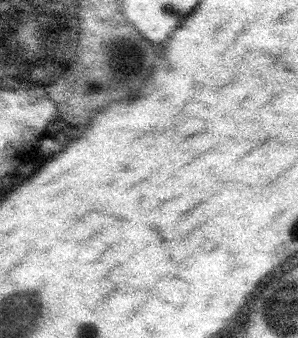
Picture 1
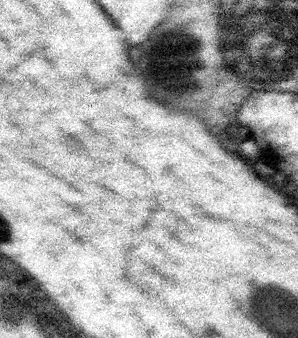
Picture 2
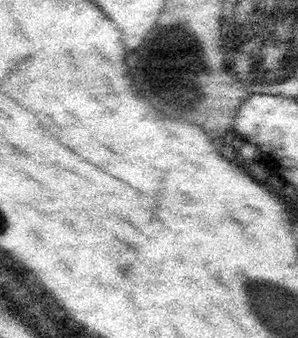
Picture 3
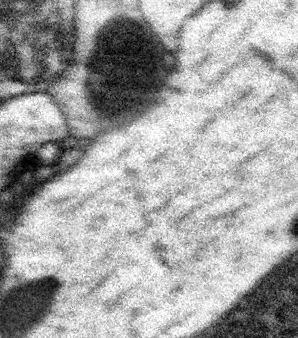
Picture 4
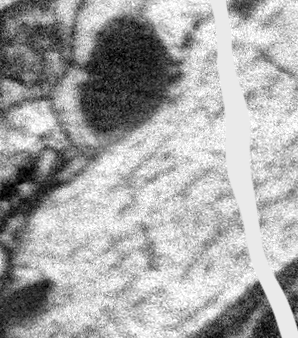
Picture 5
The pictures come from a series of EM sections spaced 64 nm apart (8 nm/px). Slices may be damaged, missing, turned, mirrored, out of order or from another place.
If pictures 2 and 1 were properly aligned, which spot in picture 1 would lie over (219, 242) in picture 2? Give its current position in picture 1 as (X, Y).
(78, 242)

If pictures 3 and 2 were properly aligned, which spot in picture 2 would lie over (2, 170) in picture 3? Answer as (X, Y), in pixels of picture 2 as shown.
(2, 173)

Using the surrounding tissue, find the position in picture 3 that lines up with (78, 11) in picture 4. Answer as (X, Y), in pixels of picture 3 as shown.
(220, 12)

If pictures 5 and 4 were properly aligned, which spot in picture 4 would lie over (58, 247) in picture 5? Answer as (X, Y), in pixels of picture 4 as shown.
(62, 243)

